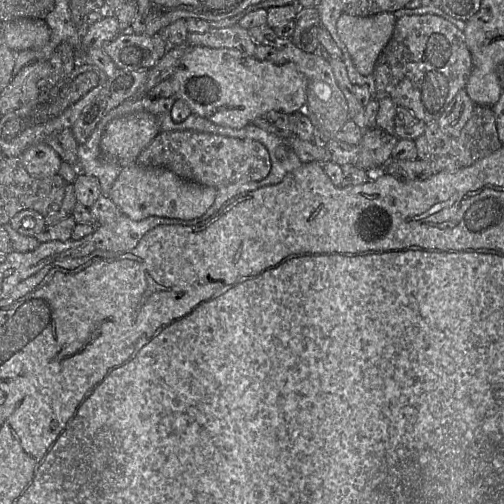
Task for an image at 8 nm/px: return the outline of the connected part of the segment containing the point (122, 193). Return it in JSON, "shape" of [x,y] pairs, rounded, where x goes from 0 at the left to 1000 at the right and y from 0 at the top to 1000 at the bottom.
{"shape":[[[270,321],[246,331],[224,363],[216,391],[242,427],[264,438],[294,431],[381,437],[399,431],[421,409],[431,375],[371,359],[319,331],[280,329]]]}

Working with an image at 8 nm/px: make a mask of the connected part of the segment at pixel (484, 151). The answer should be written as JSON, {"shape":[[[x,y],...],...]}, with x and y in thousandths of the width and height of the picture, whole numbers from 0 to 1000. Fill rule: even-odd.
{"shape":[[[942,208],[913,266],[895,274],[889,310],[903,317],[911,331],[927,331],[996,290],[976,212]]]}

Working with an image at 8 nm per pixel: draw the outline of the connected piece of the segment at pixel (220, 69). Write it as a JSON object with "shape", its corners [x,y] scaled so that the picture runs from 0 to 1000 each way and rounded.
{"shape":[[[385,91],[363,111],[355,131],[337,153],[347,196],[371,204],[383,226],[403,232],[425,246],[476,256],[536,222],[579,226],[603,218],[609,190],[609,157],[581,123],[552,129],[536,121],[516,121],[468,97]]]}

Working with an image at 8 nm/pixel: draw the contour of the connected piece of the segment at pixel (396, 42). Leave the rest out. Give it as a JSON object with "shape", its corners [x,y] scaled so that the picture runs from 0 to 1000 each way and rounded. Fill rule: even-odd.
{"shape":[[[804,30],[786,40],[774,79],[746,119],[738,145],[744,163],[742,196],[772,192],[784,208],[810,216],[825,240],[843,246],[865,242],[903,188],[923,175],[935,137],[935,107],[919,63],[867,30]]]}

